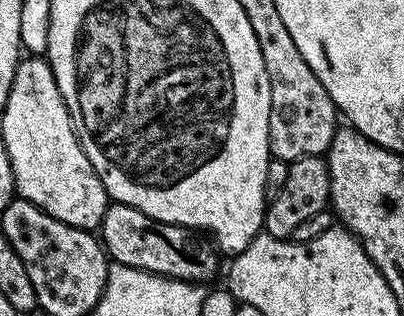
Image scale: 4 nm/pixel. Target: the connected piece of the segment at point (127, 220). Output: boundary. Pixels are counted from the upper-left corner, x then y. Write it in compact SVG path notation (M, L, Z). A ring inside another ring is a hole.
M120 202L108 205L101 227L102 245L114 261L126 266L132 266L138 270L148 270L150 274L160 274L166 278L176 278L182 282L207 284L207 281L219 270L221 254L210 241L207 241L208 243L202 242L199 238L202 237L196 236L186 226L174 226L173 224L158 222L149 216L145 216L145 212Z

